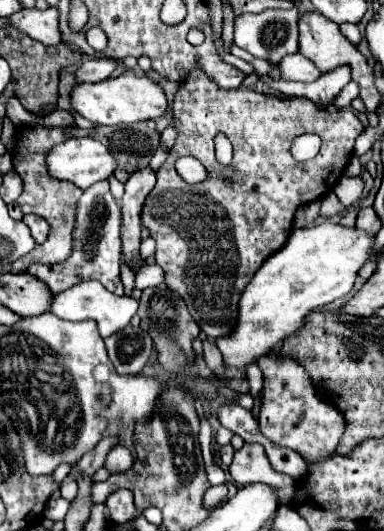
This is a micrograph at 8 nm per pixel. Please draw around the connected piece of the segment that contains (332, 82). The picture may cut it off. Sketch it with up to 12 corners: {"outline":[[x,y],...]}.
{"outline":[[339,66],[311,84],[271,82],[283,94],[305,96],[327,106],[351,80]]}

